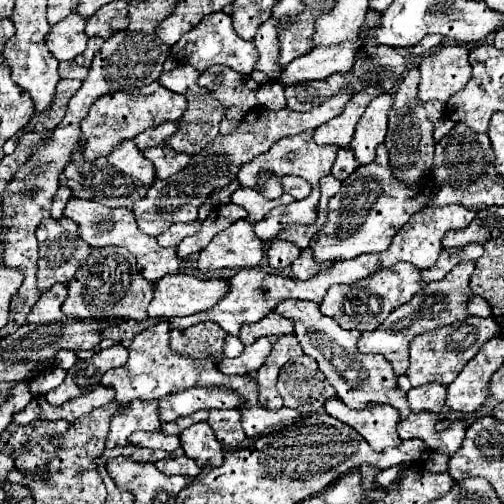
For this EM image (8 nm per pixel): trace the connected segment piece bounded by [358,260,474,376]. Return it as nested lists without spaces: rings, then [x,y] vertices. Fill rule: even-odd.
[[[472,260],[460,262],[456,268],[452,268],[446,274],[446,278],[426,284],[418,294],[412,296],[410,302],[406,302],[404,306],[398,306],[384,320],[384,326],[378,326],[376,330],[372,330],[368,334],[362,334],[362,338],[358,340],[360,352],[382,354],[392,364],[394,374],[402,376],[408,370],[408,346],[418,334],[428,332],[428,330],[436,330],[436,328],[442,328],[442,326],[448,326],[448,324],[458,322],[458,320],[462,322],[462,320],[466,320],[470,316],[468,310],[466,310],[466,304],[474,296],[470,286],[468,286],[472,270],[474,270],[474,262]]]

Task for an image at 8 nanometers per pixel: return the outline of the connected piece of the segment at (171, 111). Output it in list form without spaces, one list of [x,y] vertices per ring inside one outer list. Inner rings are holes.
[[[152,82],[144,88],[136,88],[128,92],[120,90],[96,98],[86,118],[80,122],[82,134],[86,138],[84,158],[98,158],[102,154],[110,154],[116,148],[116,144],[120,144],[120,140],[132,140],[136,134],[144,132],[146,128],[156,128],[164,122],[176,122],[184,112],[184,106],[186,106],[186,98],[176,92],[170,92],[160,82]]]

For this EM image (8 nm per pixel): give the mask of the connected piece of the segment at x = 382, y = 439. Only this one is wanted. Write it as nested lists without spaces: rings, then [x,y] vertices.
[[[330,398],[324,410],[352,426],[356,432],[364,436],[364,440],[376,450],[382,452],[388,446],[400,446],[400,438],[396,434],[398,426],[398,410],[392,406],[374,406],[368,410],[352,410],[340,402],[340,398]]]

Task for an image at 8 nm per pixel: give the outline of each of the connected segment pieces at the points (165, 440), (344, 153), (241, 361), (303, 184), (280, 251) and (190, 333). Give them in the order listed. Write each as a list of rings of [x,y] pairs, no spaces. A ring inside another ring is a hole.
[[[160,430],[158,432],[136,432],[128,438],[128,442],[132,442],[132,446],[156,448],[156,450],[168,450],[168,452],[172,452],[180,446],[178,436],[164,436]]]
[[[338,148],[338,156],[332,166],[332,176],[338,180],[346,180],[356,170],[356,166],[358,166],[358,162],[356,162],[356,158],[352,158],[352,150]]]
[[[260,338],[254,344],[246,346],[244,352],[238,358],[224,358],[218,364],[218,370],[222,374],[250,374],[250,372],[256,372],[264,364],[264,360],[268,358],[270,350],[272,350],[270,340]]]
[[[287,175],[282,178],[282,186],[284,186],[284,192],[292,194],[296,200],[300,198],[306,198],[310,194],[310,186],[304,178],[298,178],[298,176]]]
[[[274,240],[266,254],[268,254],[268,266],[270,268],[284,270],[298,258],[300,248],[292,246],[290,242],[284,242],[284,240]]]
[[[200,322],[184,330],[170,330],[170,346],[184,356],[212,358],[212,362],[218,364],[224,358],[224,336],[224,330],[220,330],[216,322]]]

